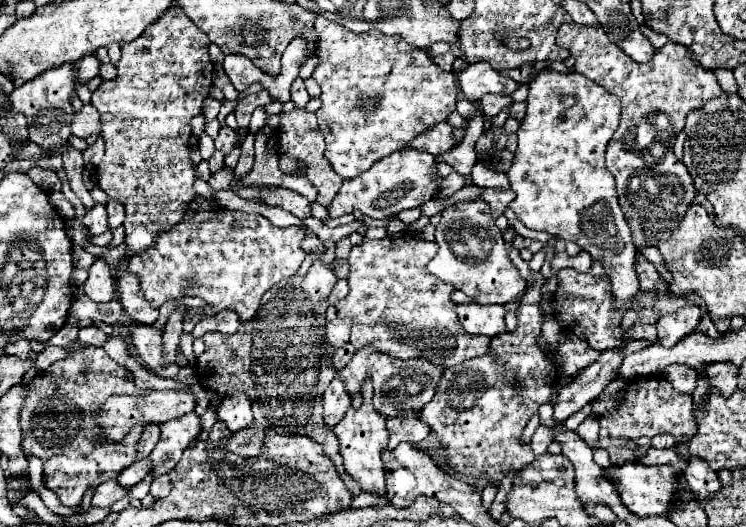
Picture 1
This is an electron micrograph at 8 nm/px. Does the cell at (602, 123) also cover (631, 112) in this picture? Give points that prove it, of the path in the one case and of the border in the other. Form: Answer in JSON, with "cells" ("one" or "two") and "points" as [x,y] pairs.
{"cells":"two","points":[[572,70],[586,76],[593,83],[605,88],[620,99],[620,123],[605,153],[605,165],[614,175],[618,201]]}

